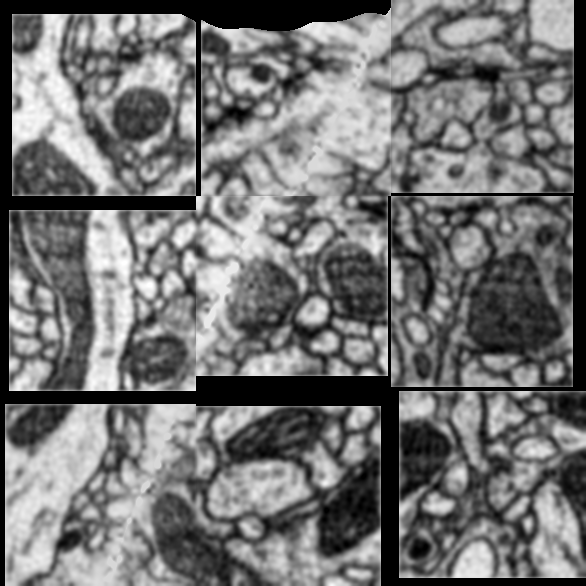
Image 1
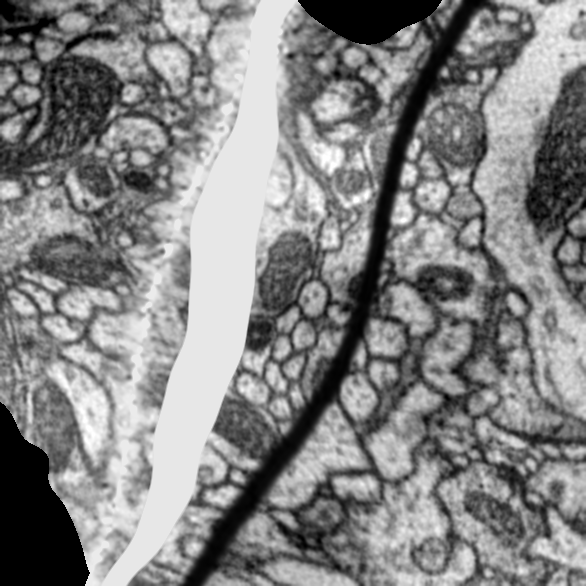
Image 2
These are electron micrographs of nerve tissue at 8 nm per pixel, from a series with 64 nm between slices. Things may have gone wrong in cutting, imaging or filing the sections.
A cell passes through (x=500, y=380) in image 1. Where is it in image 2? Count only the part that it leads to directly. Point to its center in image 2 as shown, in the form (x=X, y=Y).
(x=76, y=307)

